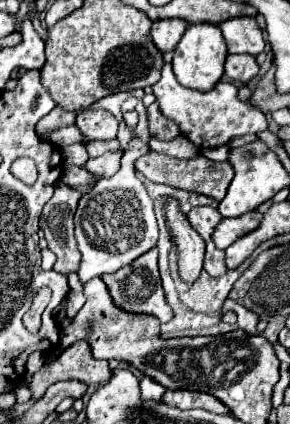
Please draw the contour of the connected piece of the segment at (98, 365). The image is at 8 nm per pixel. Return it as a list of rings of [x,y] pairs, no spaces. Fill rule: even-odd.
[[[77,341],[67,347],[49,367],[41,367],[35,375],[31,375],[29,389],[33,399],[39,399],[45,389],[57,381],[81,381],[87,385],[105,385],[113,377],[109,369],[109,361],[95,359],[89,343]]]

